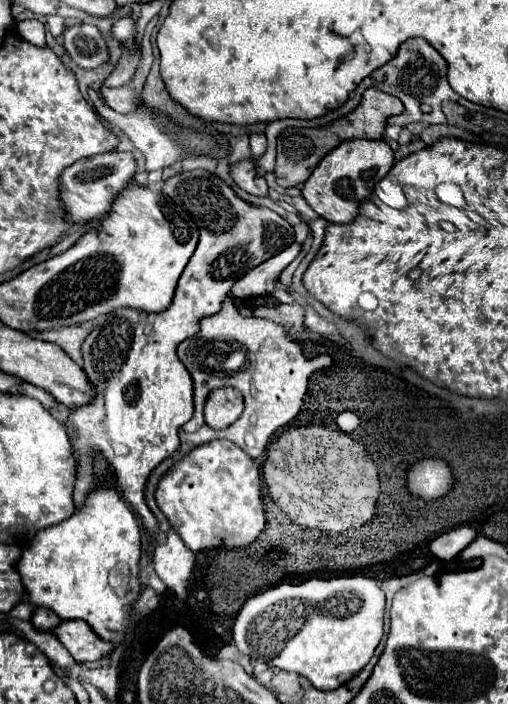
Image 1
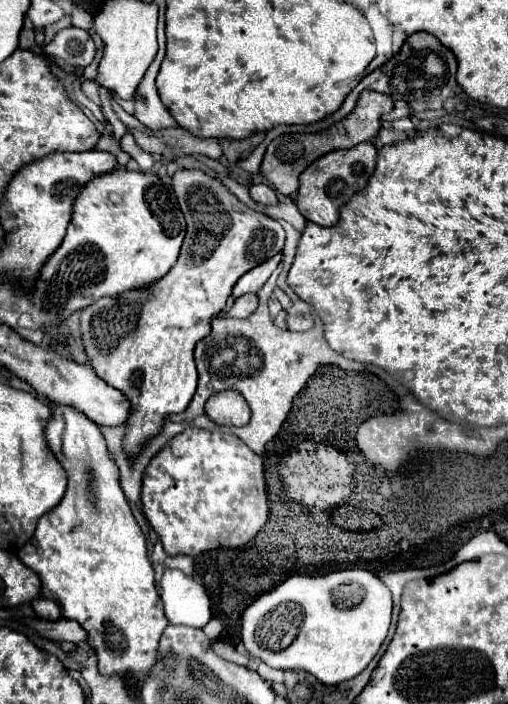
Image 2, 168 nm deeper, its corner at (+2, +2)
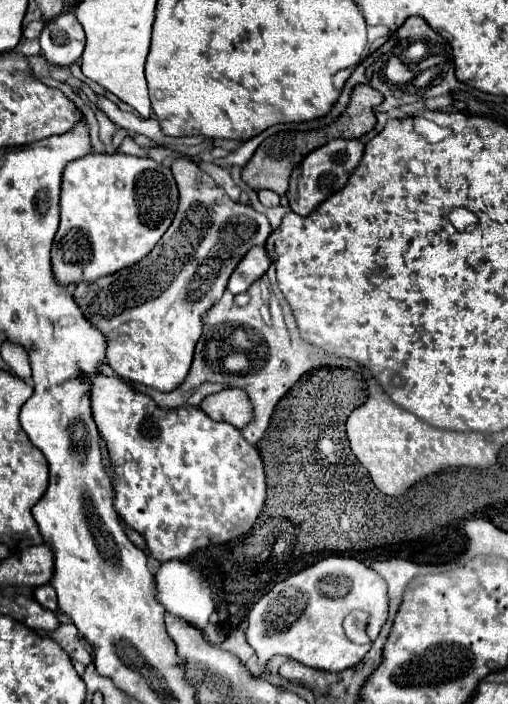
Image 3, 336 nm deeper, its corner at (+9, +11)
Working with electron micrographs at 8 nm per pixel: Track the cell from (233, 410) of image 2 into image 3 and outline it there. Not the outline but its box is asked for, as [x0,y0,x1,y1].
[200,388,254,430]

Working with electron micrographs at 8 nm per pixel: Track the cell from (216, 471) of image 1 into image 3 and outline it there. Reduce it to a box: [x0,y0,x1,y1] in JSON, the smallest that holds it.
[92,374,266,562]

